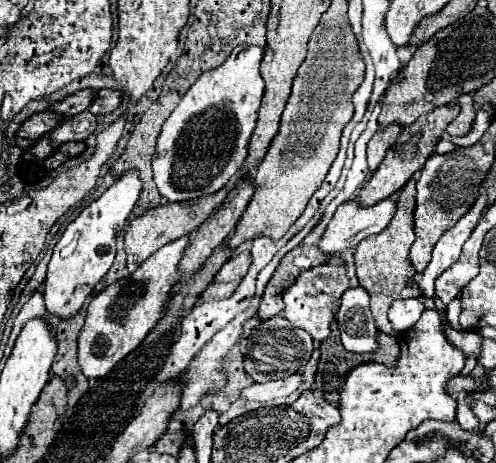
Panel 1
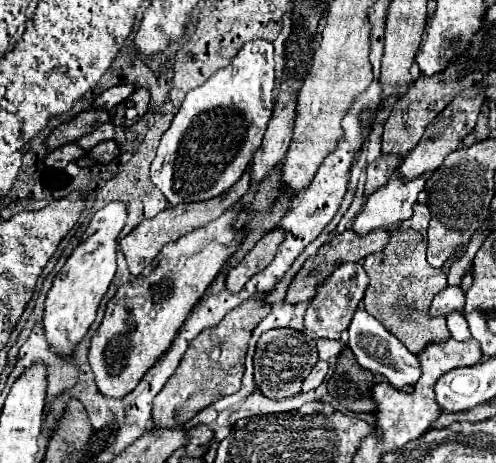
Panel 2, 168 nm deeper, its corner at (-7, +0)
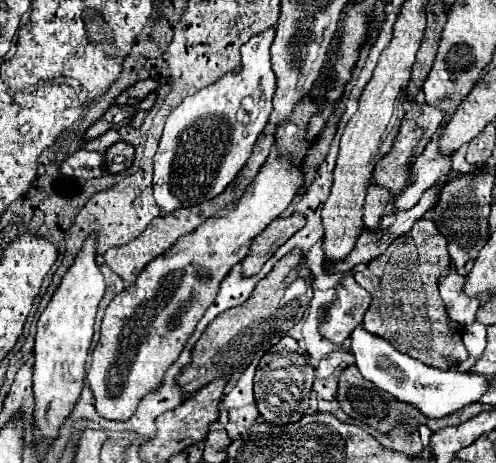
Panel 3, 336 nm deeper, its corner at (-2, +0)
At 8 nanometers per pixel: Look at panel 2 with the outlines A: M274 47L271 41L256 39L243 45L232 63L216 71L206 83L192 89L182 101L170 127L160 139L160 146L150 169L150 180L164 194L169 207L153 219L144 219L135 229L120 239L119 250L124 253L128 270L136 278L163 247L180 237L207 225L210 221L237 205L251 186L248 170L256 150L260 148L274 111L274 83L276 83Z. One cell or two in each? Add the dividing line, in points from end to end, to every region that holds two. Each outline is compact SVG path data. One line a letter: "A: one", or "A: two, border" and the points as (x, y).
A: two, border (247, 171), (228, 190), (220, 195), (202, 201), (183, 202), (169, 206)

